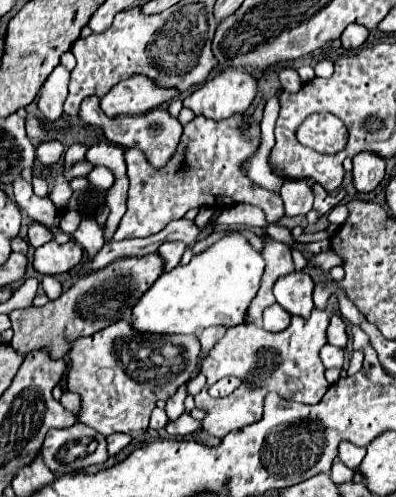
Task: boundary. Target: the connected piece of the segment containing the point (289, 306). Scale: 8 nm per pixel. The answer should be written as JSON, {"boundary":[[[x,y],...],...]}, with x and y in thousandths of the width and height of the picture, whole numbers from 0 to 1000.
{"boundary":[[[737,547],[727,555],[712,555],[692,571],[692,596],[697,608],[732,632],[778,640],[793,612],[788,612],[788,592],[793,592],[793,567],[773,547]]]}

